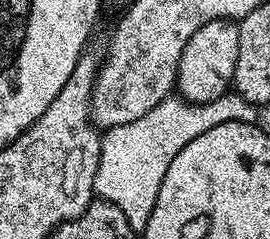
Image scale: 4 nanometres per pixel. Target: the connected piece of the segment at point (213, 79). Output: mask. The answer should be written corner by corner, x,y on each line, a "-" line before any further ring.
234,20
210,21
201,26
197,35
185,43
179,64
178,96
194,105
209,103
232,88
237,67
239,27

